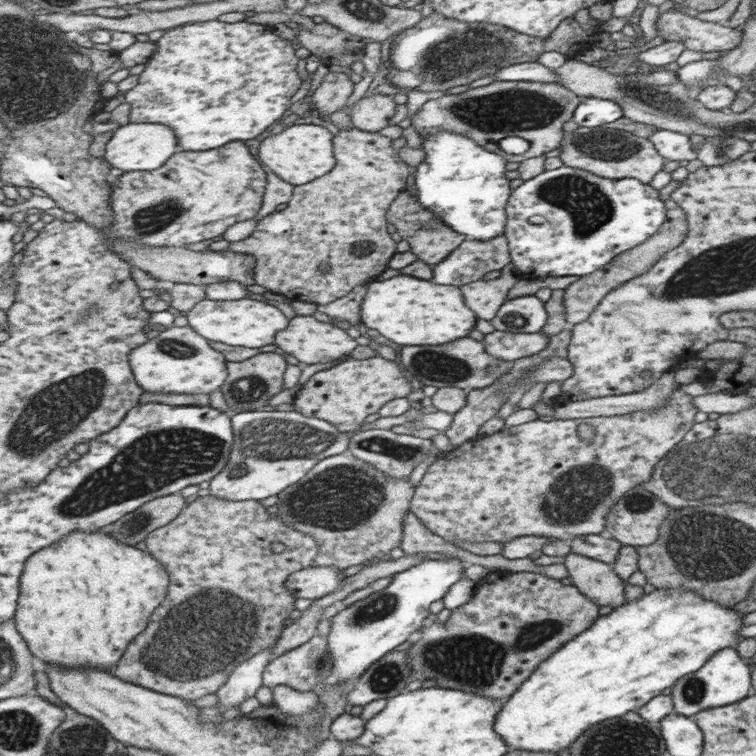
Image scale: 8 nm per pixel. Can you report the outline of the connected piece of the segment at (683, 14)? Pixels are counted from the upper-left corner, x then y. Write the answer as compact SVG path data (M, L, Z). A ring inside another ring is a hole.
M670 8L662 12L655 20L656 34L661 36L663 41L683 41L687 49L699 52L719 52L731 50L741 42L741 31L738 28L732 29L726 24L701 21L694 17L694 13L684 8Z

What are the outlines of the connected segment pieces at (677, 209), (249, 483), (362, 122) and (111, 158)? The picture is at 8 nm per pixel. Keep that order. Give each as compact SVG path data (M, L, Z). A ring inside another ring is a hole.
M671 198L666 199L665 202L668 212L667 222L663 223L659 232L655 233L653 237L647 237L643 244L635 245L633 249L627 249L626 252L619 253L614 260L611 260L610 264L602 266L596 272L586 274L564 289L563 307L566 312L565 319L569 326L575 326L586 321L590 317L591 312L594 312L598 302L610 290L617 289L624 282L646 273L653 268L662 255L665 255L665 252L669 252L669 250L673 250L673 248L681 244L681 241L689 233L688 224L685 222L685 218L683 218L683 212L681 212L681 206L678 203Z
M247 411L231 415L234 430L237 434L230 464L219 475L210 480L210 493L215 497L230 501L258 501L269 496L281 494L283 490L297 484L315 464L323 458L335 456L350 450L351 437L338 430L334 423L326 419L309 418L299 411Z
M372 92L372 95L355 101L348 114L351 127L367 132L380 131L387 126L387 118L395 112L392 95Z
M128 122L114 131L114 135L106 144L104 156L113 167L117 167L126 173L161 168L174 154L181 152L181 150L184 150L184 148L179 146L179 140L175 136L175 130L171 130L171 126L148 122Z

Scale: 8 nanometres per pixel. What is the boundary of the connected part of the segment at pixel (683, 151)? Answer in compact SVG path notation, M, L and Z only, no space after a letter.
M657 129L657 131L654 131L647 137L647 140L654 144L658 153L665 160L689 161L691 158L695 158L695 148L689 143L689 137L687 135Z

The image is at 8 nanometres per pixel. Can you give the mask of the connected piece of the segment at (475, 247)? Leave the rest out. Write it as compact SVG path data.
M504 236L490 241L466 238L450 256L433 268L433 282L463 286L481 280L491 270L500 271L509 264L507 241Z

